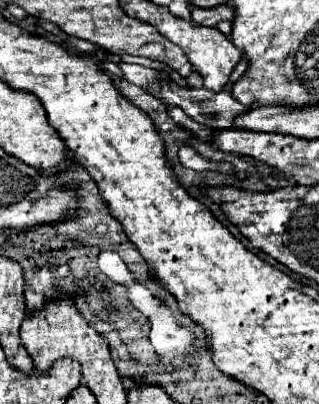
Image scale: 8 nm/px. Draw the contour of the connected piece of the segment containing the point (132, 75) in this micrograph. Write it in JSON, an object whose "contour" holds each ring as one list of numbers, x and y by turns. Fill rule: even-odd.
{"contour":[[121,63,119,67,121,67,125,79,129,83,139,85,139,87,145,87,149,81,159,81,157,71,153,71,153,69,147,69,147,67,141,67,141,65,129,65,129,63]]}

